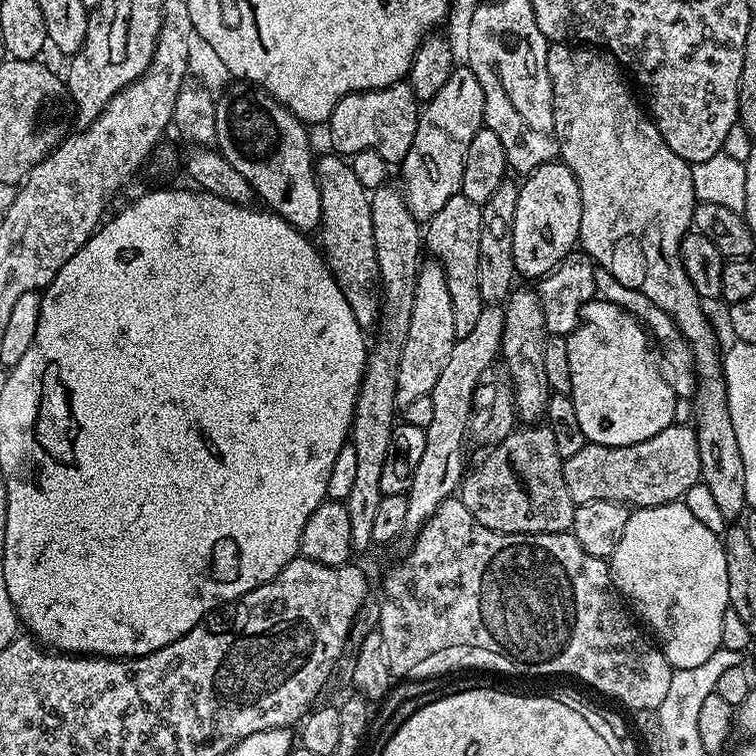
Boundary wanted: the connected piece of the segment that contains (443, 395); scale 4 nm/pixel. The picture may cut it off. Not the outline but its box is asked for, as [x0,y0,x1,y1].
[404,304,504,534]

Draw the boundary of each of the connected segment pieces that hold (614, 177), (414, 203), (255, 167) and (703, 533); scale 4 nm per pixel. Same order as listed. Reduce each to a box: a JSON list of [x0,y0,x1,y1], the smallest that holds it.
[[548,42,746,521],[398,66,486,222],[215,82,322,234],[610,502,729,669]]

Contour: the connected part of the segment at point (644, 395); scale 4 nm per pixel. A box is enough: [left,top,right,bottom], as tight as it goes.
[566,298,677,446]

